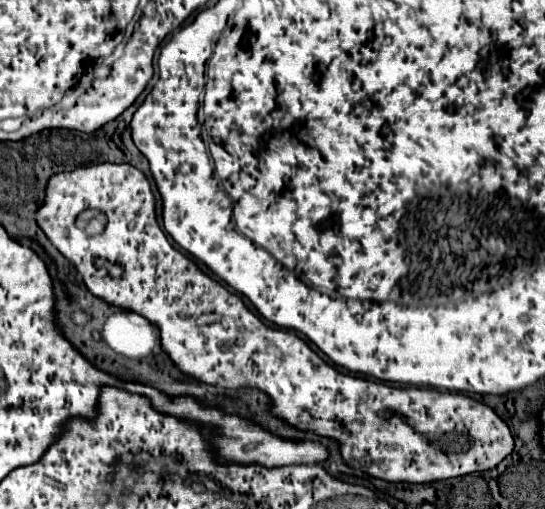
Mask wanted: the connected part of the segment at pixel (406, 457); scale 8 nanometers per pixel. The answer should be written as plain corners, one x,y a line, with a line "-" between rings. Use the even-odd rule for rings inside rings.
105,162
51,176
45,204
37,210
37,224
53,242
53,246
71,264
75,264
91,294
107,300
109,304
139,312
155,326
159,326
161,346
171,356
175,366
181,368
181,372
201,382
221,384
225,388
253,386
265,390
273,398
273,412
279,418
301,430
339,440
345,460
349,460
349,448
361,450
363,460
367,462
367,472
375,478
389,482
427,484
433,480
445,480
495,468
515,448
509,426
487,404
481,404
460,392
417,386
401,388
339,372
323,358
319,358
297,334
263,324
261,318
255,316
237,294
231,294
225,286
201,272
193,260
171,246
157,224
155,198
149,180
131,164
-
87,208
97,208
107,214
109,222
103,234
89,236
75,226
77,216

